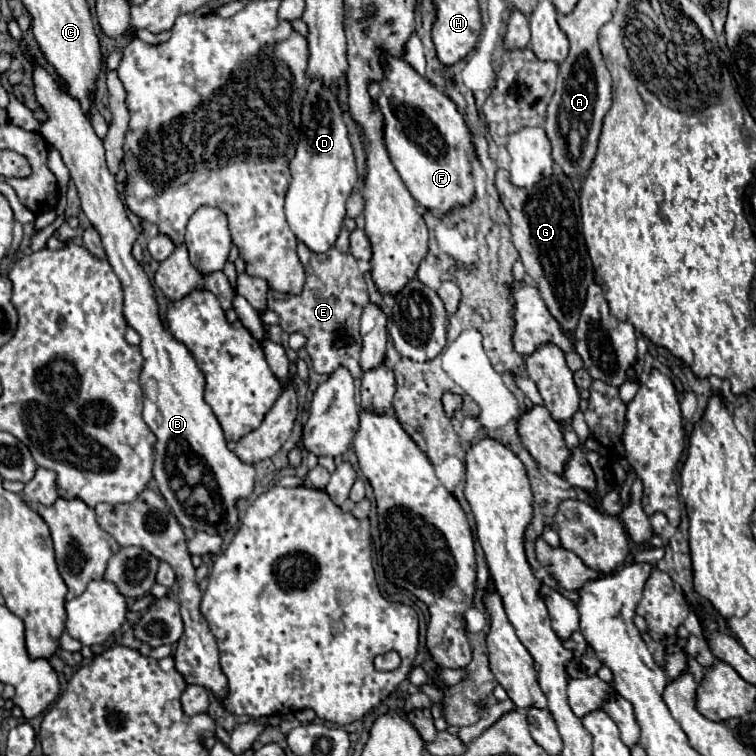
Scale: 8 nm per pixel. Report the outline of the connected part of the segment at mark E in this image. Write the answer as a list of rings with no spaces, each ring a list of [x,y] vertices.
[[[303,242],[297,244],[297,254],[307,272],[303,292],[299,296],[291,296],[269,290],[267,306],[279,314],[279,326],[287,334],[301,332],[307,338],[305,350],[319,374],[333,374],[339,366],[347,366],[353,378],[361,378],[363,370],[359,366],[359,358],[363,338],[359,332],[359,318],[369,302],[369,294],[365,276],[357,266],[357,258],[351,252],[339,252],[335,246],[323,254],[315,254],[313,250],[307,250]]]

